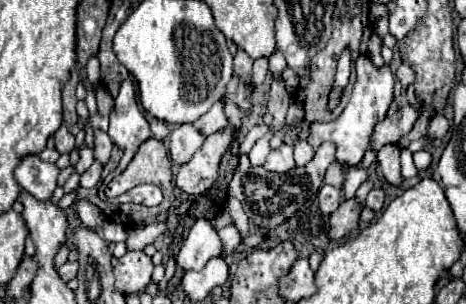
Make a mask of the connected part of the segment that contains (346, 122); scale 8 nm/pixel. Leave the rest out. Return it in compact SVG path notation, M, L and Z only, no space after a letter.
M360 55L356 61L356 83L354 83L354 91L352 97L348 101L348 105L344 107L342 115L332 121L332 123L312 123L310 125L310 135L308 135L308 143L318 149L320 143L324 141L334 141L336 143L336 159L346 165L356 165L364 151L368 149L370 143L370 135L374 131L374 125L378 121L382 121L386 117L386 111L392 103L392 93L394 93L394 75L390 73L388 65L376 67L366 55Z

